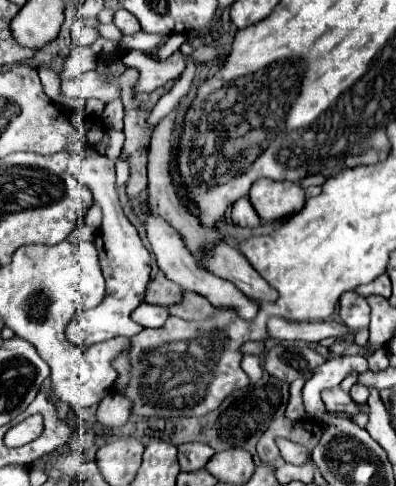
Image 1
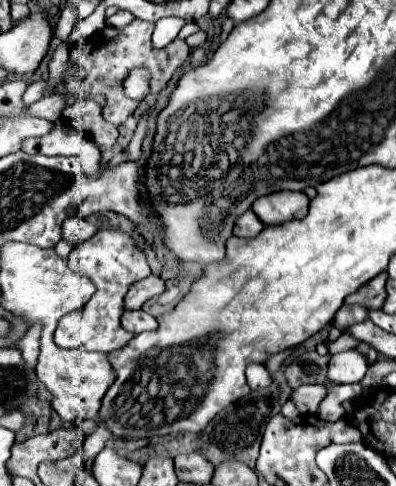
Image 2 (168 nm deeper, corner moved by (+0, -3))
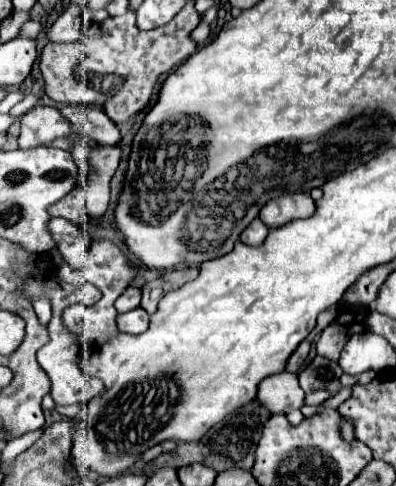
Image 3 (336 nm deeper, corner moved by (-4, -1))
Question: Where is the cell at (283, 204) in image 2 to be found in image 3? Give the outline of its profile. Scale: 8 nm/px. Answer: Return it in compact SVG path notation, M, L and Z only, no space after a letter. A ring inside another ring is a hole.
M297 192L297 194L285 194L279 198L273 198L267 202L259 214L259 218L269 228L279 228L291 220L297 218L309 218L315 212L315 202L309 194Z

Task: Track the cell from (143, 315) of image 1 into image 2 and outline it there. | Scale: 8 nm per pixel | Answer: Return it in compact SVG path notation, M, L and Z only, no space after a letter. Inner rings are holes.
M135 310L135 312L123 312L121 316L121 326L133 334L141 334L145 330L155 330L157 328L157 320L143 312L143 310Z

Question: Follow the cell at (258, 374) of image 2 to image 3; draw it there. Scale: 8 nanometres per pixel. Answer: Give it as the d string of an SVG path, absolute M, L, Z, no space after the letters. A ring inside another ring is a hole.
M277 372L261 380L257 400L273 414L285 414L287 410L305 406L305 392L295 374Z

